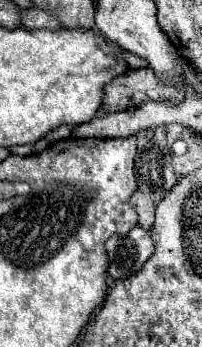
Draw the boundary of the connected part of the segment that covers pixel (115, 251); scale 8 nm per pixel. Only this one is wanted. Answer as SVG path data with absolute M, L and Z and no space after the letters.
M140 226L128 234L116 234L108 240L108 276L122 280L136 274L144 262L154 254L154 242L148 230Z

